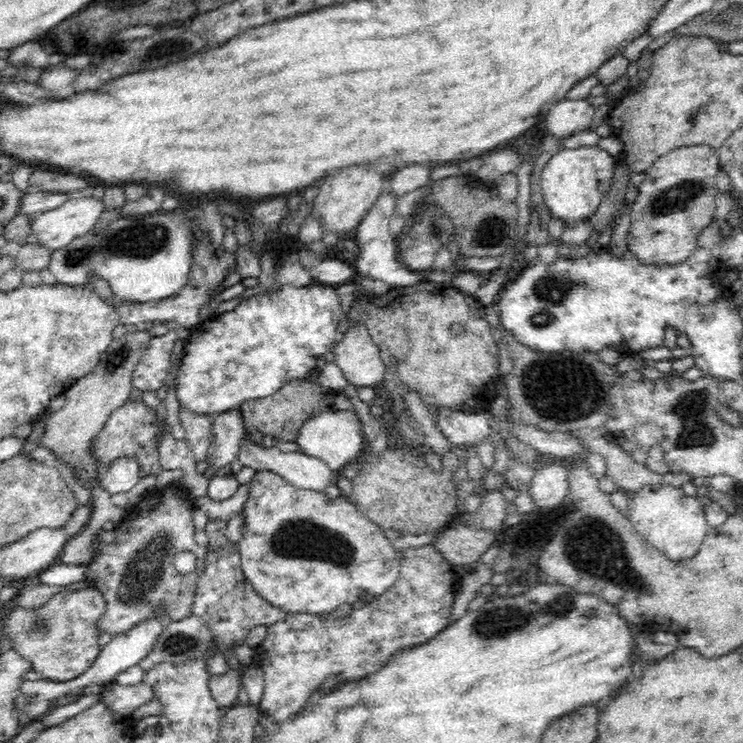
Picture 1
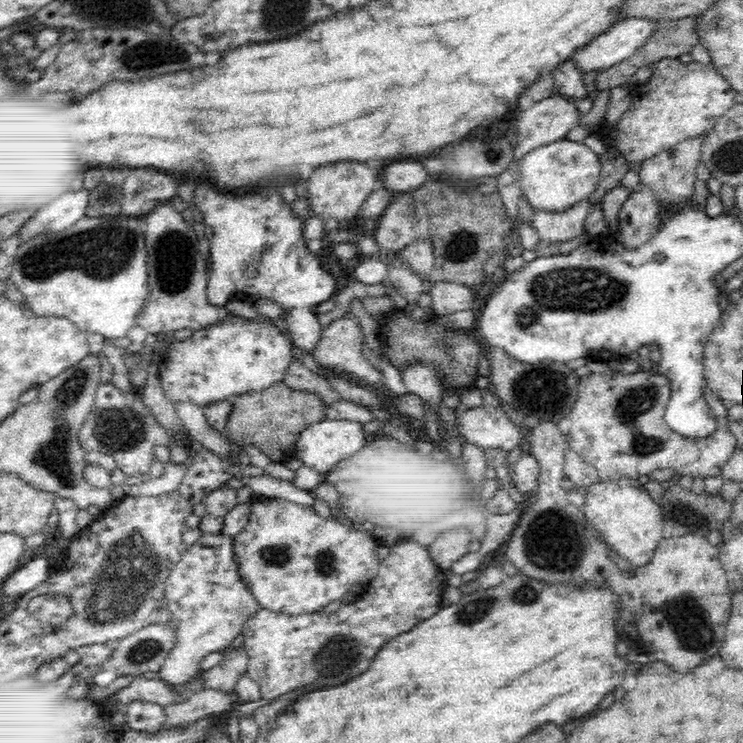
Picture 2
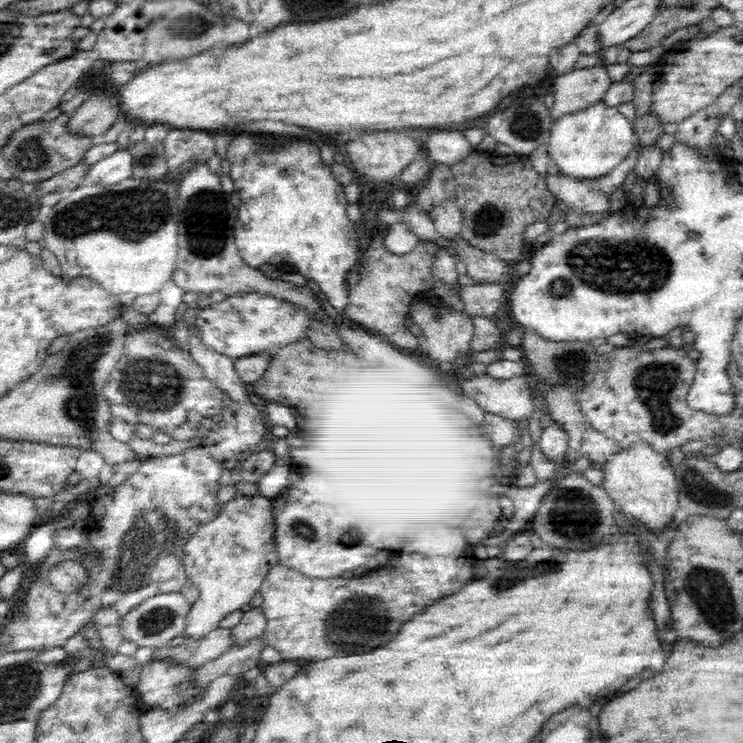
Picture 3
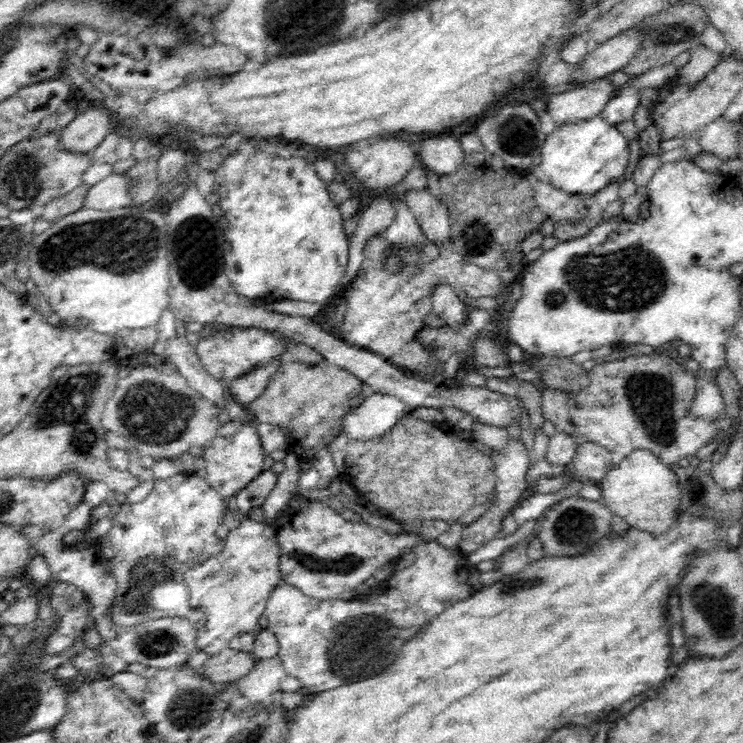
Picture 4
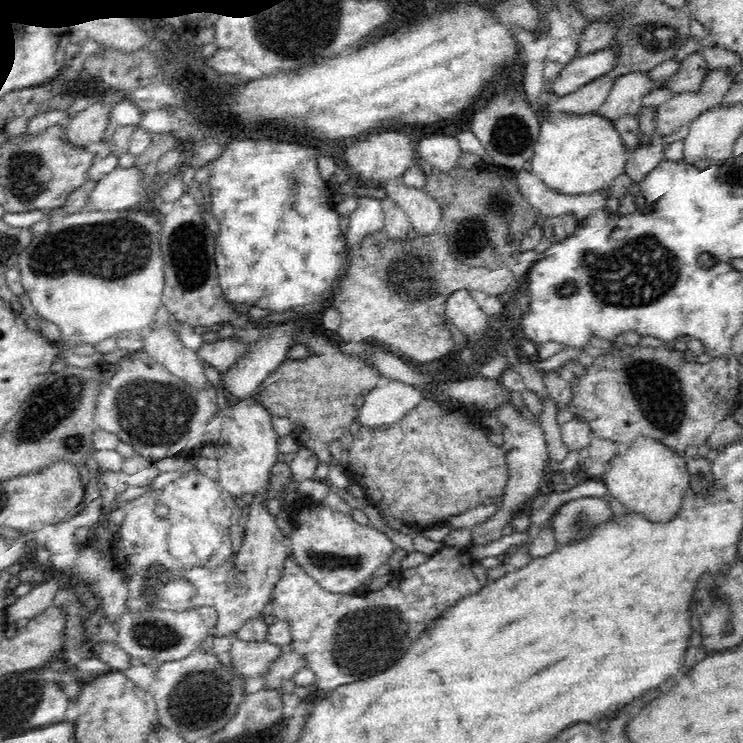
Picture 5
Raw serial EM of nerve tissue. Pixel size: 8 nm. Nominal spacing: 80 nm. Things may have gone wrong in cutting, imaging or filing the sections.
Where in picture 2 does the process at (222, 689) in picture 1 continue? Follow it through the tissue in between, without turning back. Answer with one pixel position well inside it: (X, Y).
(222, 678)

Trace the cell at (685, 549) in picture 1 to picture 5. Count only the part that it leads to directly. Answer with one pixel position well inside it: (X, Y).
(649, 479)

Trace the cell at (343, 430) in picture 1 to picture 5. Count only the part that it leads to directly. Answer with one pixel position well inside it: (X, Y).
(387, 405)

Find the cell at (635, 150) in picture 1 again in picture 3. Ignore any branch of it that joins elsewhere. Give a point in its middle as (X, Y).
(691, 75)

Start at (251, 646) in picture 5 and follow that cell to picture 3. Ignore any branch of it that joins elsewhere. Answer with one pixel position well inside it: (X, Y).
(212, 645)

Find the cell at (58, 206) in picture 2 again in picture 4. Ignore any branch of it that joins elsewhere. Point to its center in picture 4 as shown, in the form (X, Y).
(113, 192)

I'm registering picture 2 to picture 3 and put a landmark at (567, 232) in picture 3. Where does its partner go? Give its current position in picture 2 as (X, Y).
(534, 257)

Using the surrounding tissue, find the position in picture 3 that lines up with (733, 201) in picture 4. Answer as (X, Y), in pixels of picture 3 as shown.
(741, 182)

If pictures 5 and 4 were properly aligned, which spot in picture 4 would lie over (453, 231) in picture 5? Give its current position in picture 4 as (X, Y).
(460, 227)

